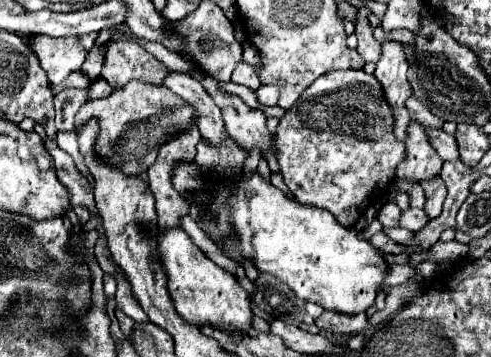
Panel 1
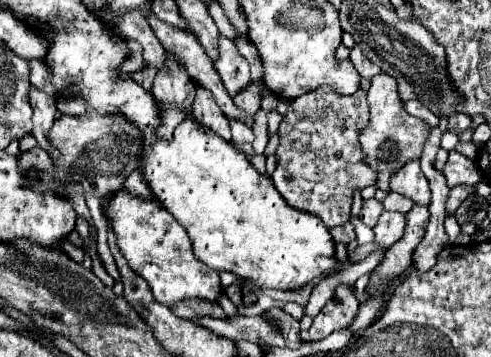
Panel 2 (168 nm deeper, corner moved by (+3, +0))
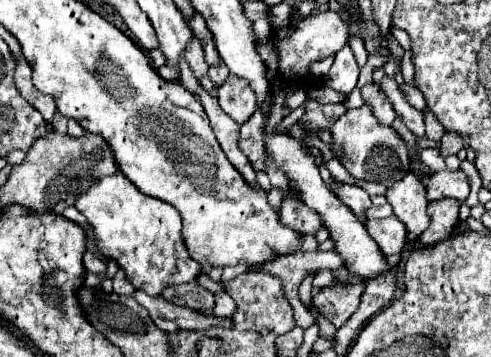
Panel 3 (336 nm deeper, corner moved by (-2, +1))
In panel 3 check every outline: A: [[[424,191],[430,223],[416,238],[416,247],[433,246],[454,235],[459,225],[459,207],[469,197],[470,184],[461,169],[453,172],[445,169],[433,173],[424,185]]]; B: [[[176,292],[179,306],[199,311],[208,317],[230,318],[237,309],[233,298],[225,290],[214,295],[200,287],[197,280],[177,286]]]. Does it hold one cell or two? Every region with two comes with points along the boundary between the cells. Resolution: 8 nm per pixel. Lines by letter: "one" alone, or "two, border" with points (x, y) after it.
A: two, border (428, 203), (444, 197), (450, 197), (460, 203)
B: two, border (214, 295), (212, 307), (199, 311)

